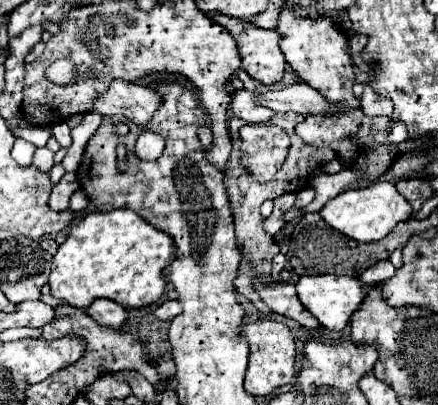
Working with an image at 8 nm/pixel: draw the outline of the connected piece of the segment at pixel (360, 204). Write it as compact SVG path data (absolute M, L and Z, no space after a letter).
M375 181L367 187L361 189L347 189L339 193L337 197L329 199L325 207L319 211L323 221L337 229L339 233L361 241L361 243L371 243L383 239L399 221L407 221L411 217L411 205L409 201L397 191L395 183L389 181Z

